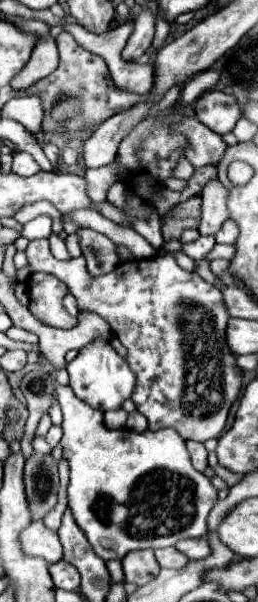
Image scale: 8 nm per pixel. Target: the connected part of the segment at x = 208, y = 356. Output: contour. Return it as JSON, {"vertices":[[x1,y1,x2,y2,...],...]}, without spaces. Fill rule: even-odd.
{"vertices":[[48,239,30,241,26,253,30,269,34,273,52,273,68,285,68,291,78,301,78,311,92,311,104,321,108,321,112,333,128,351,126,361,136,373,136,389,132,393,132,401,136,409,148,419,150,431,172,427,184,439,194,439,200,443,214,439,222,433,228,419,228,411,242,389,242,371,236,367,236,357,226,343,226,325,230,315,224,305,222,293,214,285,206,283,196,273,178,267,172,255,158,255,152,259,130,259,119,264,112,273,92,277,87,271,86,259,83,256,70,259,66,263,54,259,48,247]]}

